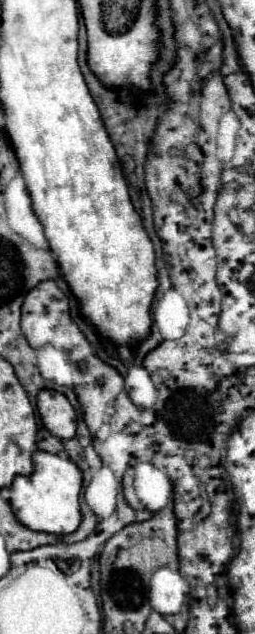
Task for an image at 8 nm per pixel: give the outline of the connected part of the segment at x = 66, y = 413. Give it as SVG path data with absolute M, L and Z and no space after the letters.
M42 389L36 405L44 427L54 437L68 441L76 435L76 411L62 393L54 389Z

